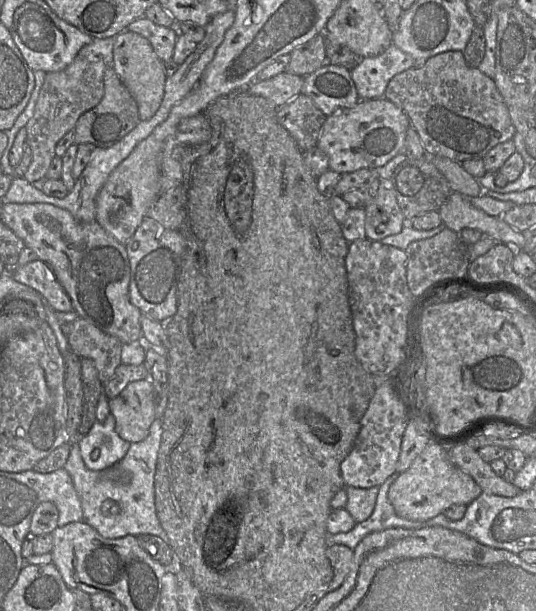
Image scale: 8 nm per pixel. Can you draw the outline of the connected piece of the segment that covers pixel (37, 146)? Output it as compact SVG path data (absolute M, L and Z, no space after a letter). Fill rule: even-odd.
M76 55L74 60L63 70L47 72L46 78L41 87L33 116L25 125L27 134L27 144L32 151L31 162L23 175L30 183L42 178L46 178L52 159L56 156L55 148L58 141L70 130L73 130L78 118L86 111L95 107L104 95L104 72L106 65L103 61L89 61L88 59Z

